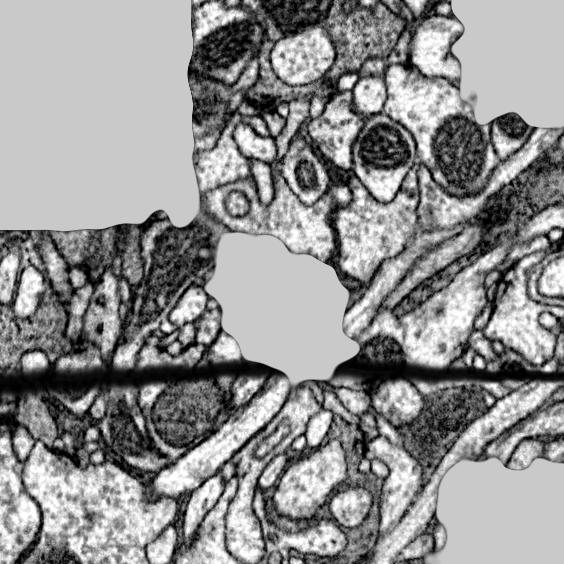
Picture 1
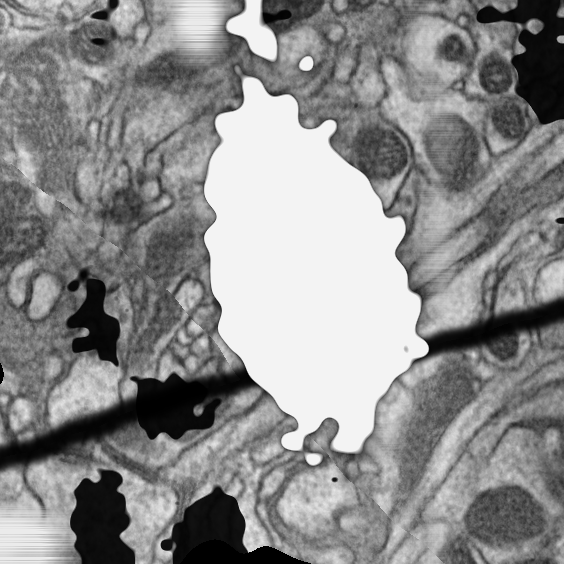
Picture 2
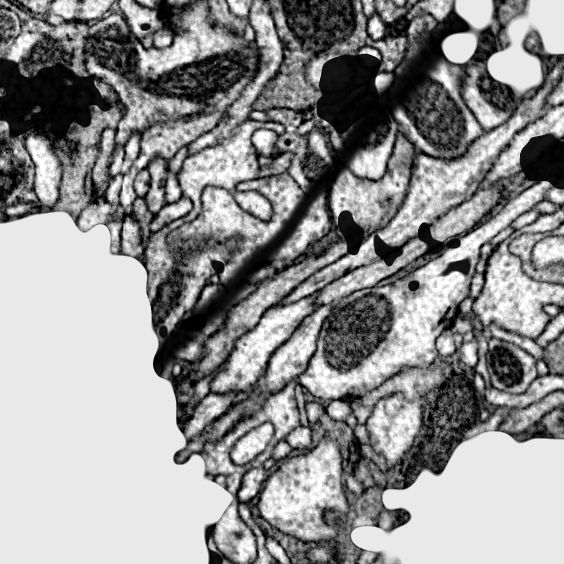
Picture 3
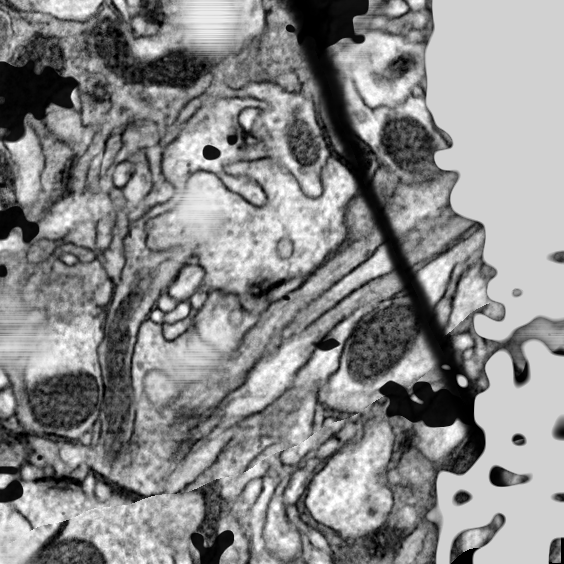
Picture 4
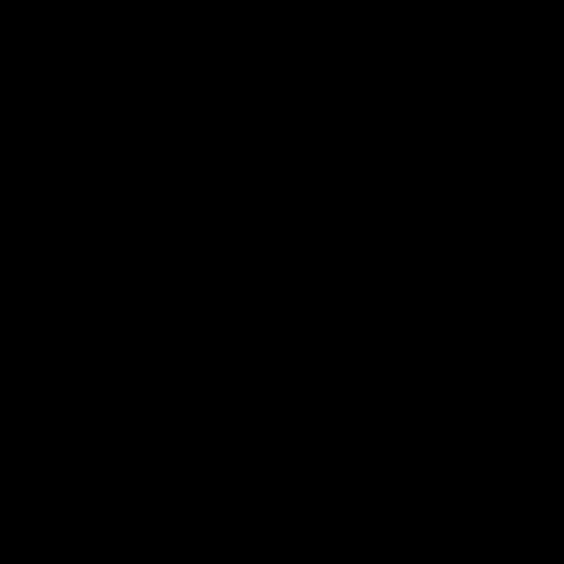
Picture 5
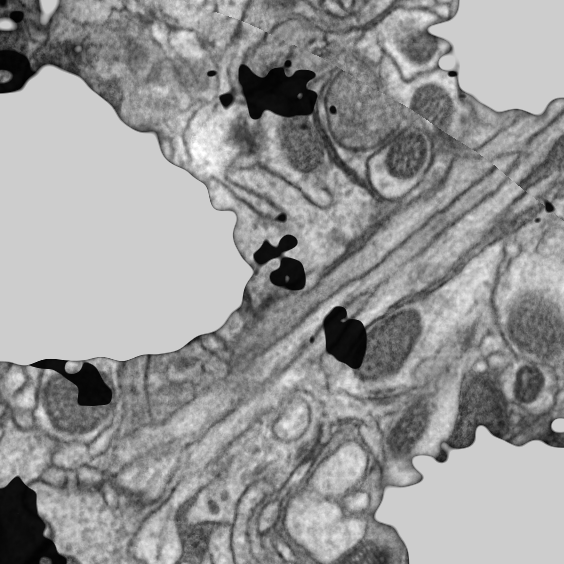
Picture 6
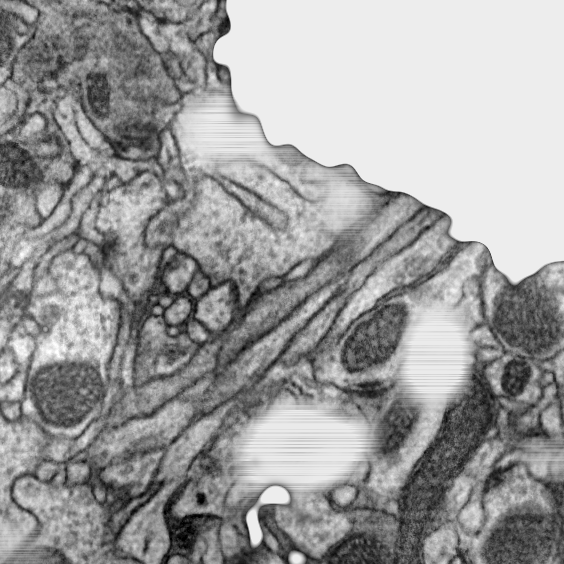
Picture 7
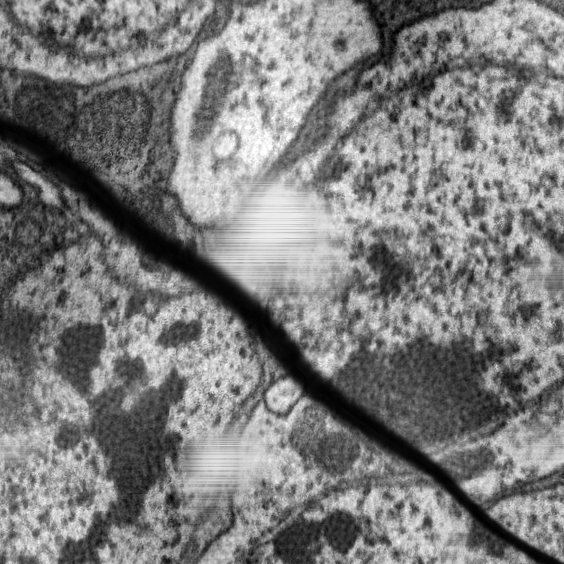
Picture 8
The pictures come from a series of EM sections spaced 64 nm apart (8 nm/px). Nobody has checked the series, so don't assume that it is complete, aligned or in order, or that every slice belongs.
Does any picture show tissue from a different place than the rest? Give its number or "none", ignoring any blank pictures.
8

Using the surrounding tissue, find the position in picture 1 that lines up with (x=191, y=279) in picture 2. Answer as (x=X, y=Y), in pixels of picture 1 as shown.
(x=195, y=286)

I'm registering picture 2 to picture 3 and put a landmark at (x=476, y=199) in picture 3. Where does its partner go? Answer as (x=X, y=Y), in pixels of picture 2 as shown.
(x=480, y=220)

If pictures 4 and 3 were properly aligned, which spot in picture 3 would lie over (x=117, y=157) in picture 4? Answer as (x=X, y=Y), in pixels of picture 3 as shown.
(x=136, y=166)

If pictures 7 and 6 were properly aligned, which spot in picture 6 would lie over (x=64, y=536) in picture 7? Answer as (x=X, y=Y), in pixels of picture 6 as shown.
(x=76, y=543)

